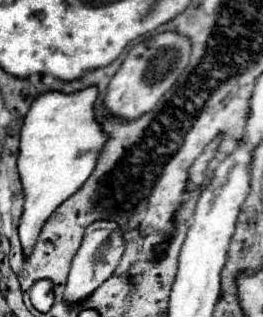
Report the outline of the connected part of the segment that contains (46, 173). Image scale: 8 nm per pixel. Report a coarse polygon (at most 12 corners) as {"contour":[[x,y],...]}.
{"contour":[[96,86],[38,94],[18,172],[26,256],[110,138]]}

